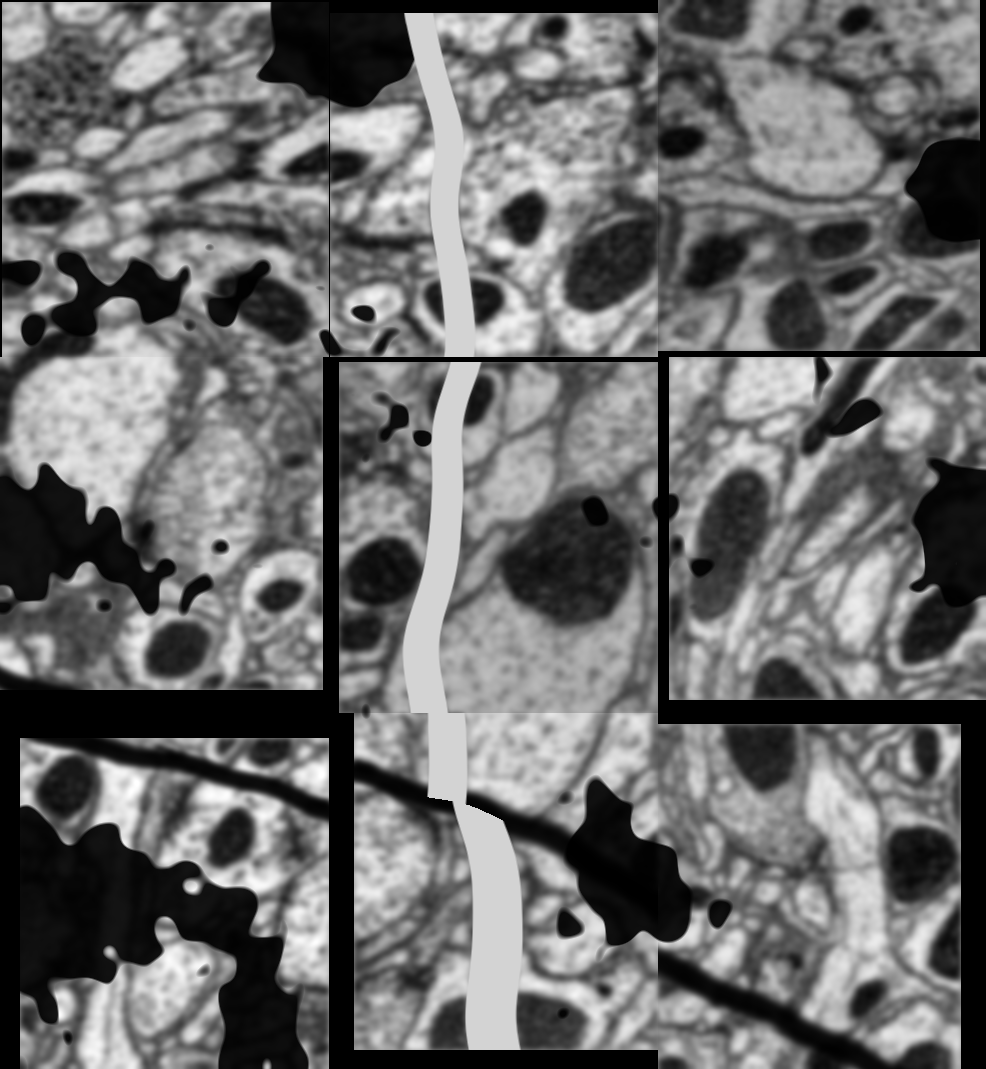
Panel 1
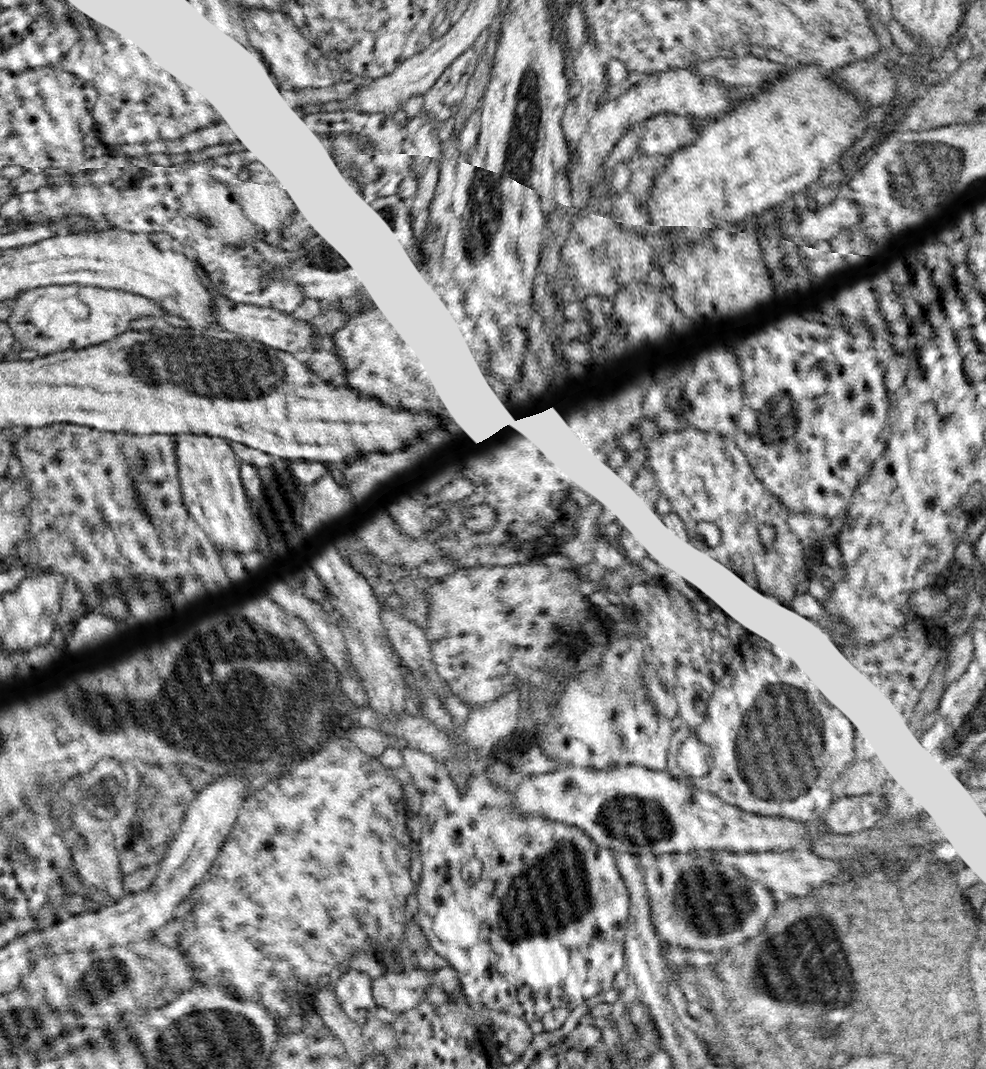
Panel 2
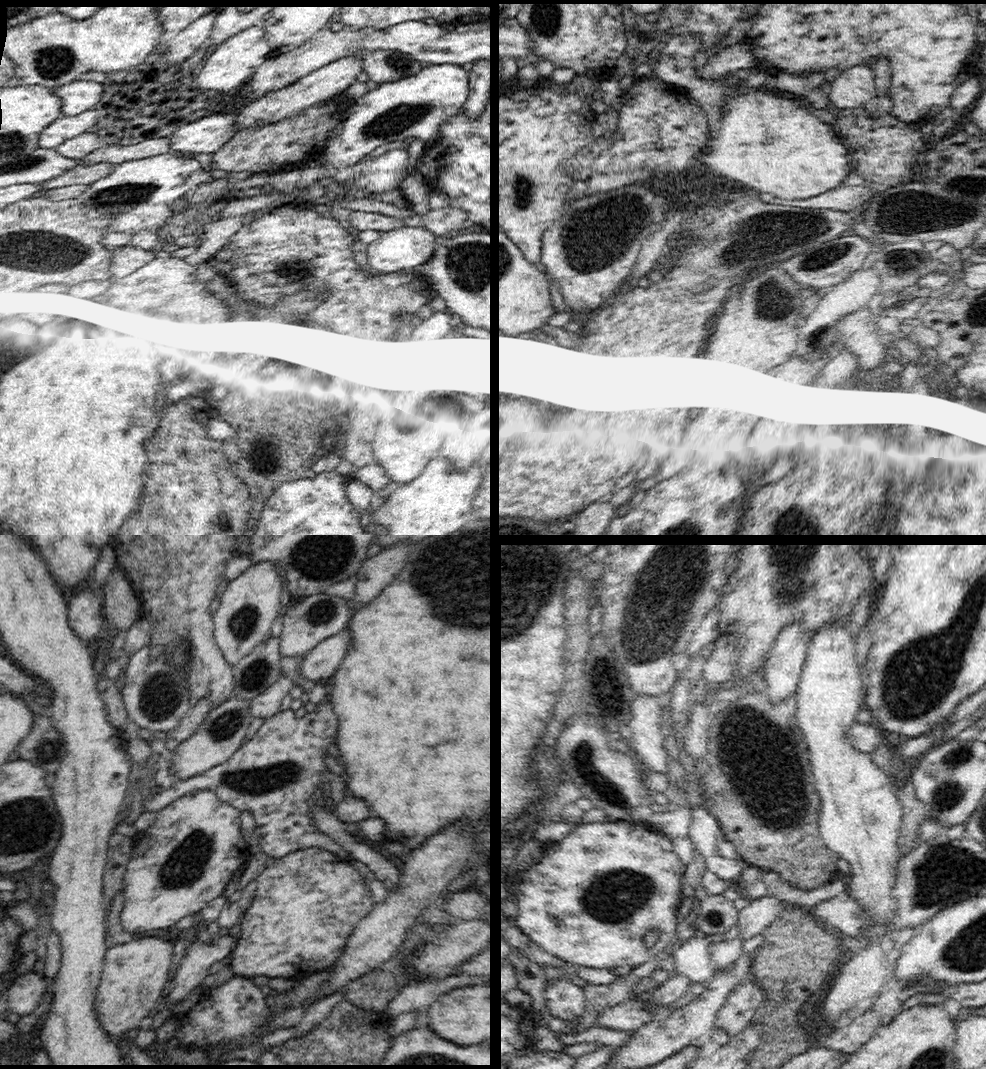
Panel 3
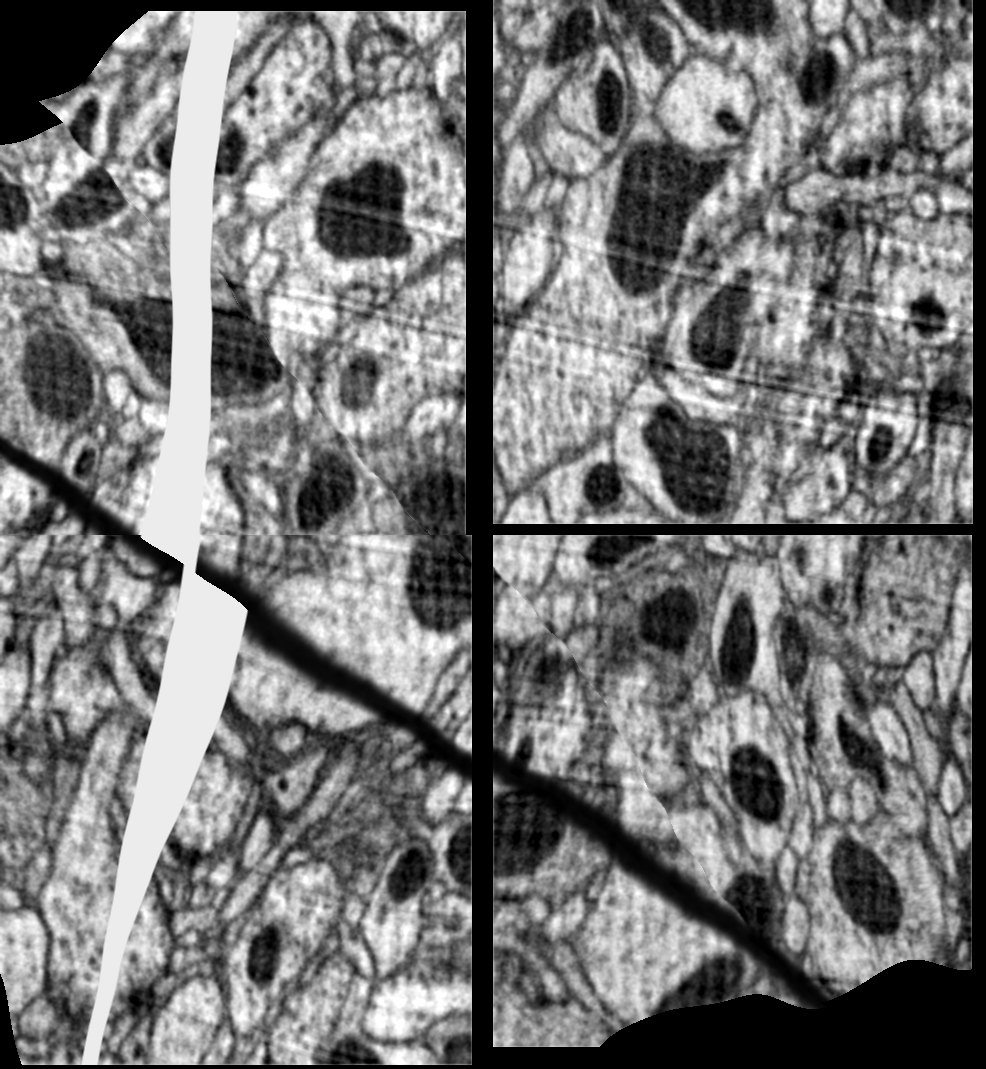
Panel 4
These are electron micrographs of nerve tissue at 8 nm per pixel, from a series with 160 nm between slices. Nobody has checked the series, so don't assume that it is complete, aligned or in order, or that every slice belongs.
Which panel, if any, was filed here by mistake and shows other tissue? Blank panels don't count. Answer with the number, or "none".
2

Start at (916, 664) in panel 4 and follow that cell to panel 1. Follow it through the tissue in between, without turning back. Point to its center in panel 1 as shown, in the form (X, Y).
(97, 144)

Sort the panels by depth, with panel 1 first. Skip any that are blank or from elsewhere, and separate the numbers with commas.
1, 3, 4

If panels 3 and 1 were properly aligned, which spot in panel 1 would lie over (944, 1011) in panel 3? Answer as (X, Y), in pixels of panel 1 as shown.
(923, 1026)

